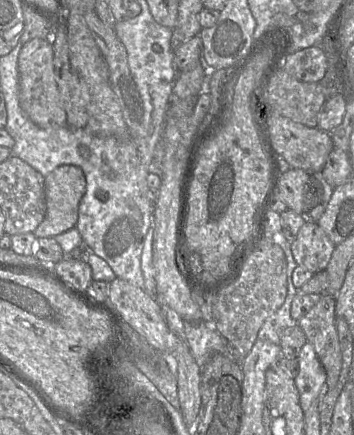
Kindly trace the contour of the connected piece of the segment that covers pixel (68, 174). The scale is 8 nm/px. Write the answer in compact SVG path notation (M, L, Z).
M60 165L45 180L46 214L34 230L35 237L54 237L75 227L79 203L86 191L83 171L74 165Z

